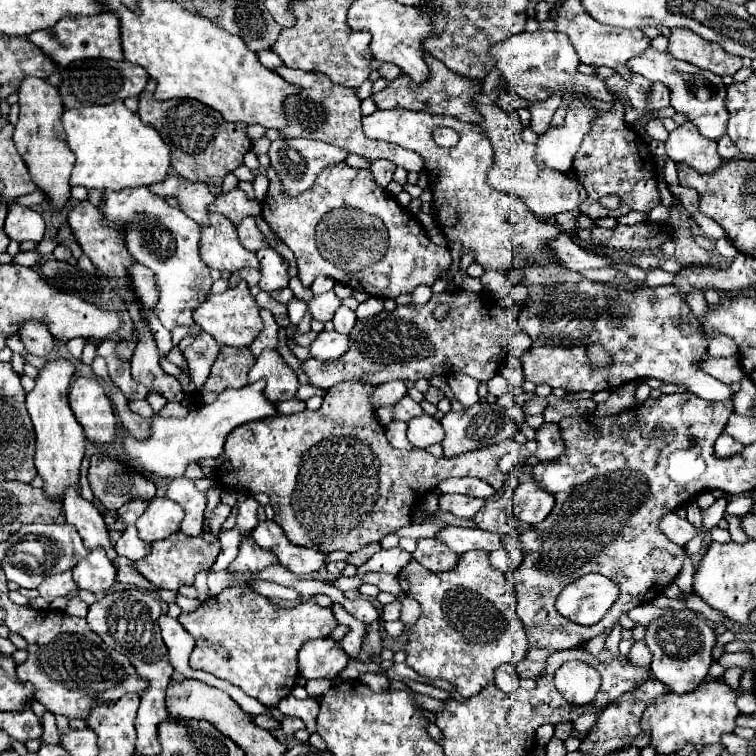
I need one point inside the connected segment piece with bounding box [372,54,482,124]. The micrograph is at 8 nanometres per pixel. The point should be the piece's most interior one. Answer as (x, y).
(444, 92)

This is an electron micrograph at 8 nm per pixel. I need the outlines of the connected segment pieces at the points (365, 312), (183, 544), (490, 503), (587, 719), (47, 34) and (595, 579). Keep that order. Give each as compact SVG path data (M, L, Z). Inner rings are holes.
M370 298L366 302L362 302L358 308L356 308L356 316L358 320L366 320L366 318L372 318L376 314L380 314L384 310L384 300L382 298Z
M178 532L178 534L172 534L170 538L154 542L152 552L146 558L134 562L134 566L152 584L168 590L178 590L182 584L192 584L194 576L200 570L208 570L216 562L218 552L220 552L220 540L212 532L202 532L200 536L194 536L194 538Z
M504 492L502 500L486 500L484 508L480 508L476 512L476 516L472 518L472 522L478 528L490 530L490 532L504 532L510 534L518 528L516 524L516 516L512 512L512 494Z
M584 712L580 714L572 724L574 724L574 730L578 730L580 734L588 734L594 724L596 724L596 718L598 718L598 712Z
M100 12L96 16L66 16L66 18L58 20L52 28L32 32L26 38L32 44L36 44L58 66L68 66L76 60L86 60L86 58L122 60L120 26L118 26L116 14L112 14L112 12Z
M588 574L568 584L558 600L556 608L562 616L576 624L592 626L602 620L602 616L616 602L620 588L602 574Z

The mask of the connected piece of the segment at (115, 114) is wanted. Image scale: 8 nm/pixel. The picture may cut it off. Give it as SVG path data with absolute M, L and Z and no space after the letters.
M112 102L106 106L84 106L80 110L64 110L62 114L62 128L66 134L66 142L76 156L76 164L72 170L70 186L84 186L86 190L124 190L124 188L138 188L162 182L168 176L170 168L170 146L164 144L160 134L144 126L138 114L132 114L122 102Z

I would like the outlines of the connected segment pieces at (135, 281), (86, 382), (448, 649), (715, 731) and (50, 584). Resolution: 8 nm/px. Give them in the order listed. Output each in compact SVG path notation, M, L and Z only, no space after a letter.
M134 262L128 268L128 278L130 278L132 290L140 298L140 302L148 308L154 308L156 302L158 302L158 294L156 294L156 288L154 288L152 272L148 272L148 268L144 268L142 264Z
M78 376L70 384L68 402L90 442L112 442L116 438L118 418L106 390L94 376Z
M478 550L478 552L462 554L462 556L460 556L460 564L458 564L454 570L450 570L450 572L440 572L440 574L434 574L434 572L426 570L420 562L410 560L410 562L400 570L398 580L400 580L402 590L404 590L408 596L412 596L412 598L420 604L420 608L422 608L422 614L418 616L418 620L414 622L414 626L410 628L410 636L408 636L408 644L406 644L406 664L408 664L410 668L414 668L418 674L422 674L422 676L426 676L426 678L444 678L444 680L450 680L464 698L472 698L472 696L476 696L484 686L488 686L488 684L494 682L494 670L496 670L498 666L502 666L502 664L506 664L506 662L518 664L518 662L526 656L526 652L528 652L528 640L526 640L526 632L524 632L524 626L522 626L522 622L520 622L520 616L518 616L518 612L516 612L516 598L514 598L514 590L512 590L510 576L506 576L504 572L500 572L500 570L496 570L496 568L490 566L490 562L488 562L488 552Z
M720 680L704 682L692 690L692 694L662 694L644 712L642 730L650 730L650 744L658 754L678 752L686 744L696 748L716 744L724 732L734 732L736 728L736 718L740 714L736 708L738 696L740 692Z
M66 570L66 572L60 572L60 574L54 574L54 576L48 576L40 586L38 586L38 592L40 596L44 596L48 602L52 602L56 596L64 596L72 590L76 590L76 582L72 578L72 572Z

